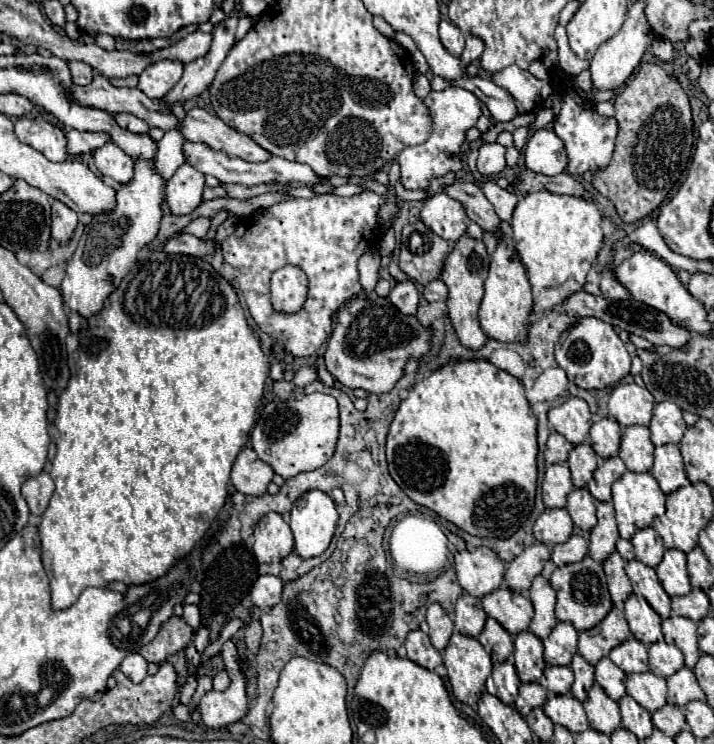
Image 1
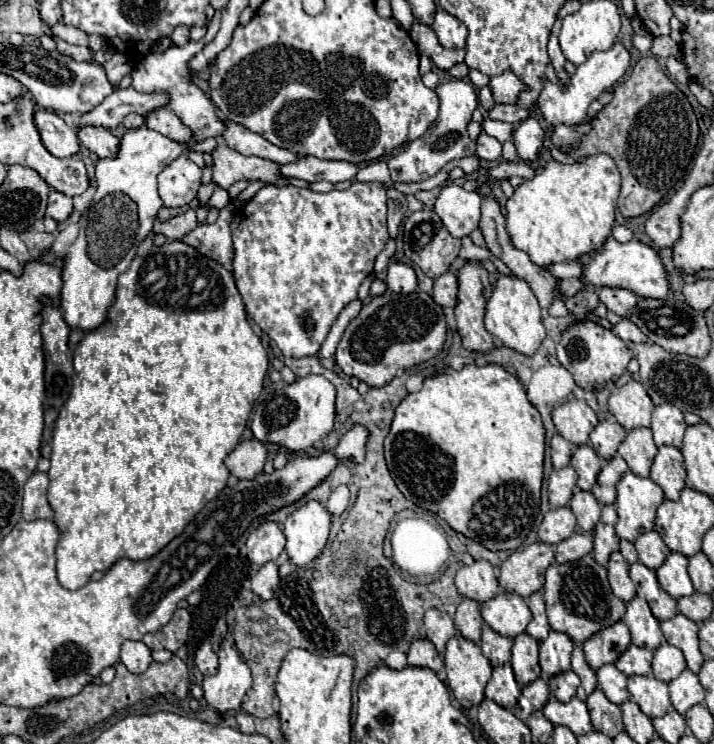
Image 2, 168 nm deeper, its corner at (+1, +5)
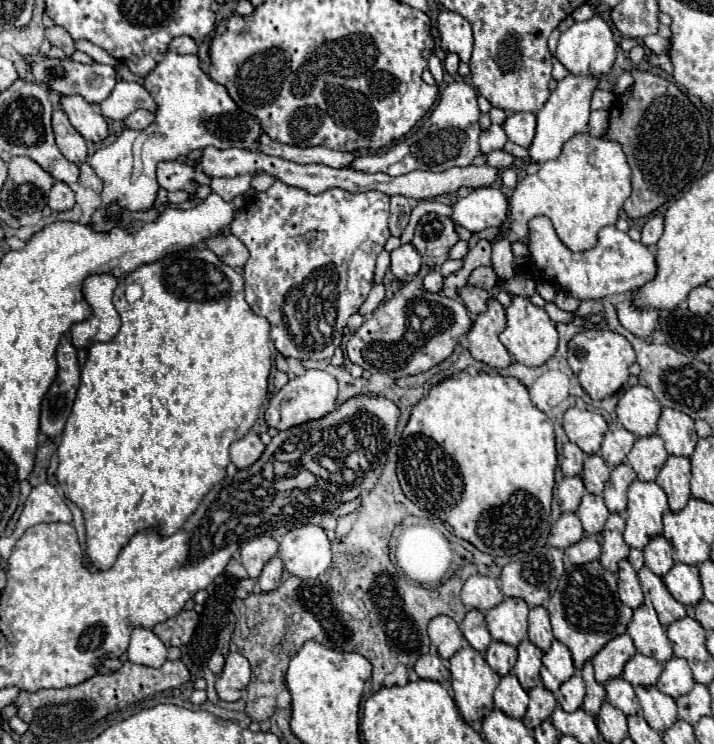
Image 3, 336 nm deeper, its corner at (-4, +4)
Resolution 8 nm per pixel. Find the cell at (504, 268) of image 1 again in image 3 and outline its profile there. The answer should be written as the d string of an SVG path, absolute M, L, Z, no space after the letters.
M513 297L513 303L509 309L505 309L505 315L507 315L507 329L499 335L499 339L517 363L523 363L527 367L539 367L555 355L559 345L559 335L555 323L541 307L535 307L525 297Z

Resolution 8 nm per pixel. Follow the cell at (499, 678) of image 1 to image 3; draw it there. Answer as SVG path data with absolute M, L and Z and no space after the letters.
M515 675L501 677L501 683L495 689L495 709L503 711L509 717L523 719L529 705L529 697L519 685Z

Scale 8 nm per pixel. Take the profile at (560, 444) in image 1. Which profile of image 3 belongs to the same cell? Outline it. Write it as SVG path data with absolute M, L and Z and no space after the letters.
M565 443L563 445L561 469L563 469L565 477L583 475L583 461L585 461L585 453L575 443Z

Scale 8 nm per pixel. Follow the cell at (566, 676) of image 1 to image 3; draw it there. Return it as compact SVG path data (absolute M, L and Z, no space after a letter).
M573 675L559 687L559 691L555 691L557 703L567 713L577 711L583 705L583 697L585 697L585 681L581 679L581 675Z

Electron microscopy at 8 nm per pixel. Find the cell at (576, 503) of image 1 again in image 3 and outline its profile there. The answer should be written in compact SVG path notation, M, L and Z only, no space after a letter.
M585 493L583 501L581 501L579 509L577 509L577 515L579 515L587 535L601 533L603 527L605 527L607 517L609 517L609 511L607 511L607 507L603 503L603 495Z

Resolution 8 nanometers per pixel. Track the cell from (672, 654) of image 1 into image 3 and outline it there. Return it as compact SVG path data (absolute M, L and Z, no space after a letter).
M671 657L665 667L663 667L663 673L657 681L657 689L673 699L689 693L693 689L695 681L691 677L691 669L687 665L687 661L679 659L679 657Z

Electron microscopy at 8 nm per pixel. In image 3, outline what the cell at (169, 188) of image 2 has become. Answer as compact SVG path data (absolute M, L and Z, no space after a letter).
M161 161L157 167L157 181L167 191L187 191L187 193L193 193L199 185L193 177L193 169L187 163L179 161Z

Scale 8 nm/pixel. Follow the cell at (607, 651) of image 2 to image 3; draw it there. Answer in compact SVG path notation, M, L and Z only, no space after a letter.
M627 633L611 639L595 657L593 657L593 667L595 667L595 679L603 685L609 679L621 677L625 663L635 655L635 645Z

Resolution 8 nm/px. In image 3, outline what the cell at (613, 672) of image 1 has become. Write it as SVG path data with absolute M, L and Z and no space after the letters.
M621 677L617 679L611 679L605 683L605 691L607 691L607 701L621 709L625 715L637 715L639 713L639 701L637 701L637 695L631 687L631 683L623 681Z

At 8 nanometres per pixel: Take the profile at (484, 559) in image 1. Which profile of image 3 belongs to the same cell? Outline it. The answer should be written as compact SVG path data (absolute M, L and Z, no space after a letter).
M473 575L465 581L461 589L461 601L469 609L479 609L479 611L489 611L495 605L499 605L505 599L501 593L497 581L493 577L485 575Z

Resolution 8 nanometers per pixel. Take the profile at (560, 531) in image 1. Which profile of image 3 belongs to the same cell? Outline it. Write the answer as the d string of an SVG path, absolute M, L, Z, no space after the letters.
M563 513L551 529L549 545L557 549L567 549L569 545L575 545L575 541L581 539L583 539L583 527L579 517L575 513Z

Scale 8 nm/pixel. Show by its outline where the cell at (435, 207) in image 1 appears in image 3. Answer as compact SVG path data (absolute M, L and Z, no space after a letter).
M481 187L453 205L453 221L471 233L501 227L509 213L509 201L497 187Z

